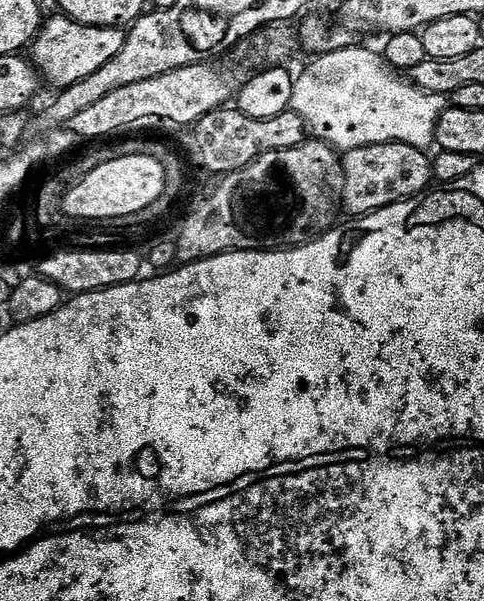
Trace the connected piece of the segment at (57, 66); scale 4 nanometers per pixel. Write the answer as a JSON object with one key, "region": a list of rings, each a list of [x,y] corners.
{"region":[[[59,16],[43,23],[39,34],[31,43],[30,62],[38,71],[39,77],[53,82],[56,88],[73,86],[78,80],[102,68],[122,50],[125,31],[115,26],[84,26],[73,18]]]}

